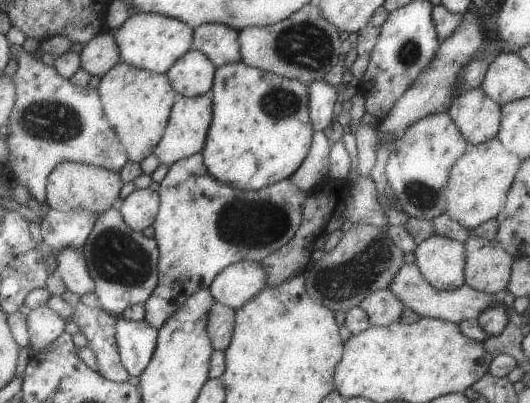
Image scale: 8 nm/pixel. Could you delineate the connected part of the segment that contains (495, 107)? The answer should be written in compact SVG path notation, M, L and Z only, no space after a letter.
M479 88L463 90L446 113L467 143L476 145L494 138L500 125L500 105Z

